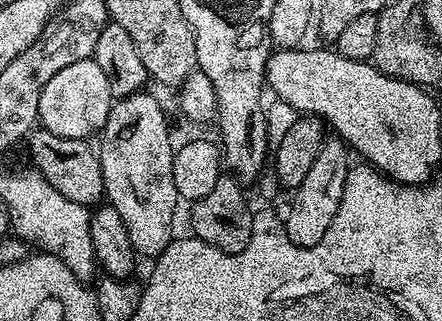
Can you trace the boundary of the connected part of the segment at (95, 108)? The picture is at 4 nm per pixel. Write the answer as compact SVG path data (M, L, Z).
M93 57L72 62L65 69L54 74L46 82L39 95L39 125L58 137L87 139L90 134L99 133L109 118L109 110L114 103L110 84Z

